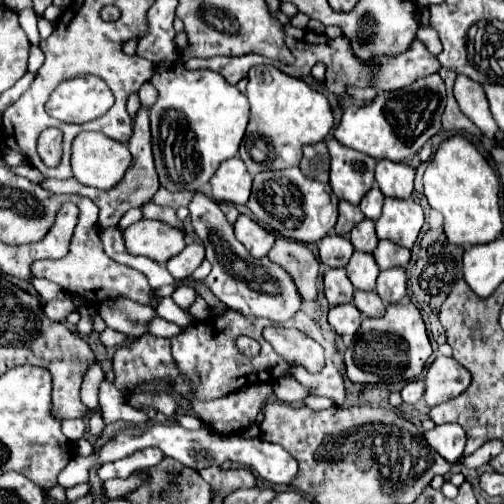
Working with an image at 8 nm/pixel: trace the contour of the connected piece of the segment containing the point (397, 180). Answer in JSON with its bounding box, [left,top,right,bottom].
[376,160,414,200]

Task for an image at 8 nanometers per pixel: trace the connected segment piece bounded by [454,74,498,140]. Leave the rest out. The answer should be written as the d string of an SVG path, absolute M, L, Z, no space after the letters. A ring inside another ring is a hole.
M458 76L456 84L454 84L454 98L460 106L460 110L490 138L494 140L498 126L490 114L488 108L488 100L484 96L484 90L478 82L470 80L468 76Z

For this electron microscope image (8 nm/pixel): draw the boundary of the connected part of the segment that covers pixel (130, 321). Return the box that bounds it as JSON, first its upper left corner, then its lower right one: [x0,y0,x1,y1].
[100,300,156,338]

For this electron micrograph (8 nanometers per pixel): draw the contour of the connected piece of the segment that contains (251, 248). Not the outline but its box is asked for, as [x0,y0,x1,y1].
[236,214,276,258]

